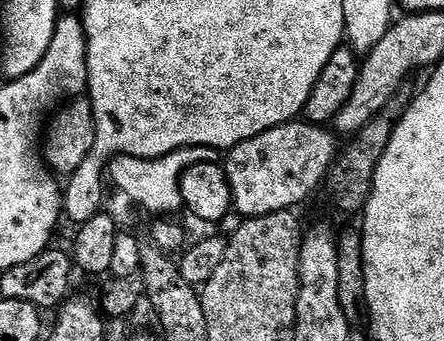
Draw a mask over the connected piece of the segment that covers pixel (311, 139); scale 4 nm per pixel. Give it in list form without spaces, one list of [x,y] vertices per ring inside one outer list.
[[[306,119],[286,121],[283,125],[273,127],[253,139],[245,139],[245,143],[235,145],[227,154],[225,170],[229,187],[231,188],[231,203],[234,212],[240,213],[240,218],[260,217],[286,209],[294,210],[295,205],[307,201],[315,188],[324,184],[325,178],[331,172],[337,156],[337,137],[330,128],[312,125]]]

